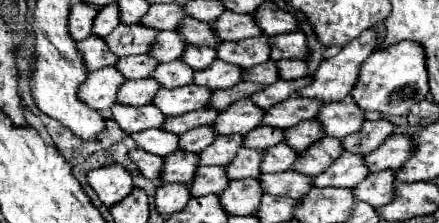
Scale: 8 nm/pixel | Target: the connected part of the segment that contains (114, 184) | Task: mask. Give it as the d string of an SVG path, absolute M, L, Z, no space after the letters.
M120 164L102 166L102 168L96 168L96 170L88 172L88 184L96 190L96 194L100 196L100 200L106 206L118 204L134 188L132 174Z

